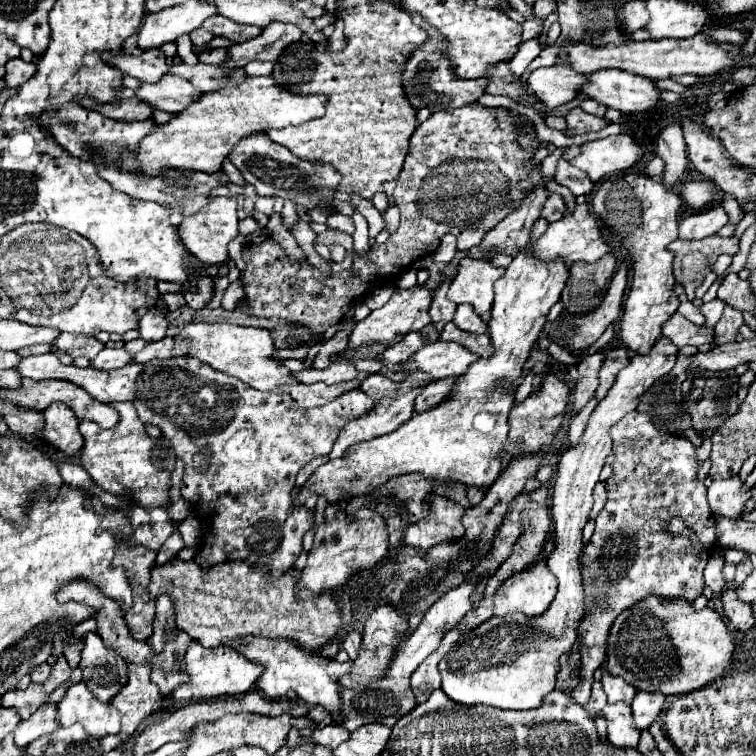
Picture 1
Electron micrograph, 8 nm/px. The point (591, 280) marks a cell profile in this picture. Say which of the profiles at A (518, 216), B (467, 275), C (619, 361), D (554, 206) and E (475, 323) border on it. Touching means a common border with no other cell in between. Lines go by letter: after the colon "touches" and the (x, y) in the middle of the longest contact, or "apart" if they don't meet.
A: apart
B: apart
C: apart
D: apart
E: apart

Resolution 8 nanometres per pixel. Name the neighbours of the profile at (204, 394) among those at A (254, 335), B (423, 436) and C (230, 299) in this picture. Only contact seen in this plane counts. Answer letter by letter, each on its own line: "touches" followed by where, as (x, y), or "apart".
A: touches (268, 390)
B: touches (291, 504)
C: apart

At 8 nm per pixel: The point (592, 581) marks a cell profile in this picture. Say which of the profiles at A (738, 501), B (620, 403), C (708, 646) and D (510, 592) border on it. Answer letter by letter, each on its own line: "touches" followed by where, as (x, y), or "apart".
A: touches (708, 503)
B: touches (583, 594)
C: touches (631, 606)
D: apart

